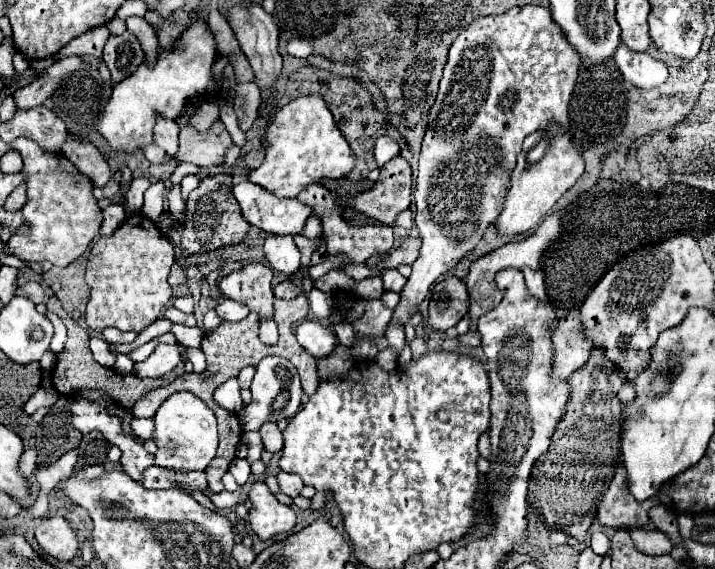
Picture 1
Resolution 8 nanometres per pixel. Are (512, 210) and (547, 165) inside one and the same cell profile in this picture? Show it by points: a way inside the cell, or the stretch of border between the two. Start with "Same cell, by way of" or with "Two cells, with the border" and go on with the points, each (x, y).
Same cell, by way of (532, 189)

